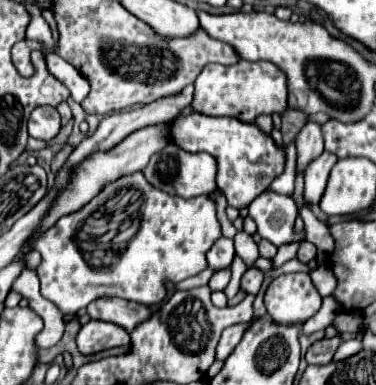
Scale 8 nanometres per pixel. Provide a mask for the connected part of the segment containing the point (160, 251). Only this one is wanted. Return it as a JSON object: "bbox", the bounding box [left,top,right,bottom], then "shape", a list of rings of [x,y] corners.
{"bbox":[32,171,222,315],"shape":[[[142,171],[132,173],[104,185],[104,189],[88,205],[76,213],[60,217],[52,229],[36,237],[32,249],[42,253],[42,261],[38,265],[40,293],[56,303],[64,315],[76,315],[80,307],[86,307],[100,295],[138,301],[144,305],[162,303],[168,283],[178,283],[208,267],[206,253],[220,237],[222,229],[212,195],[192,199],[172,197],[154,185],[148,185]]]}

